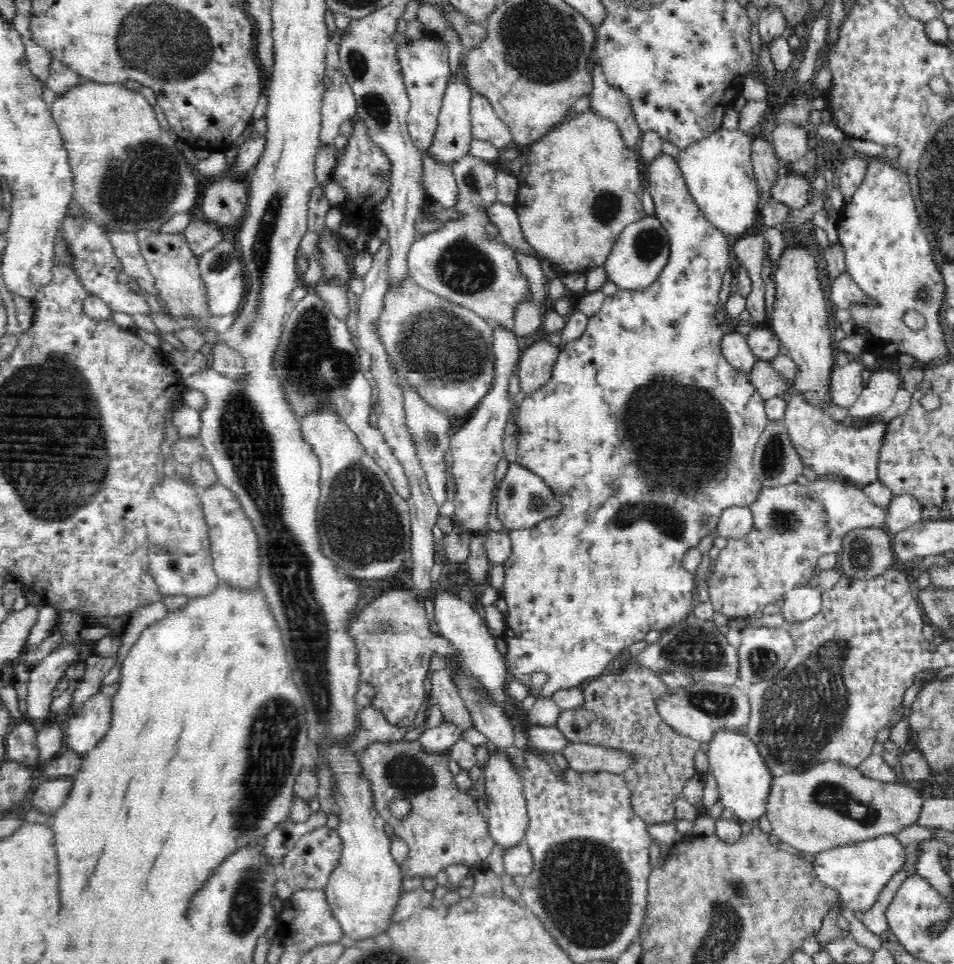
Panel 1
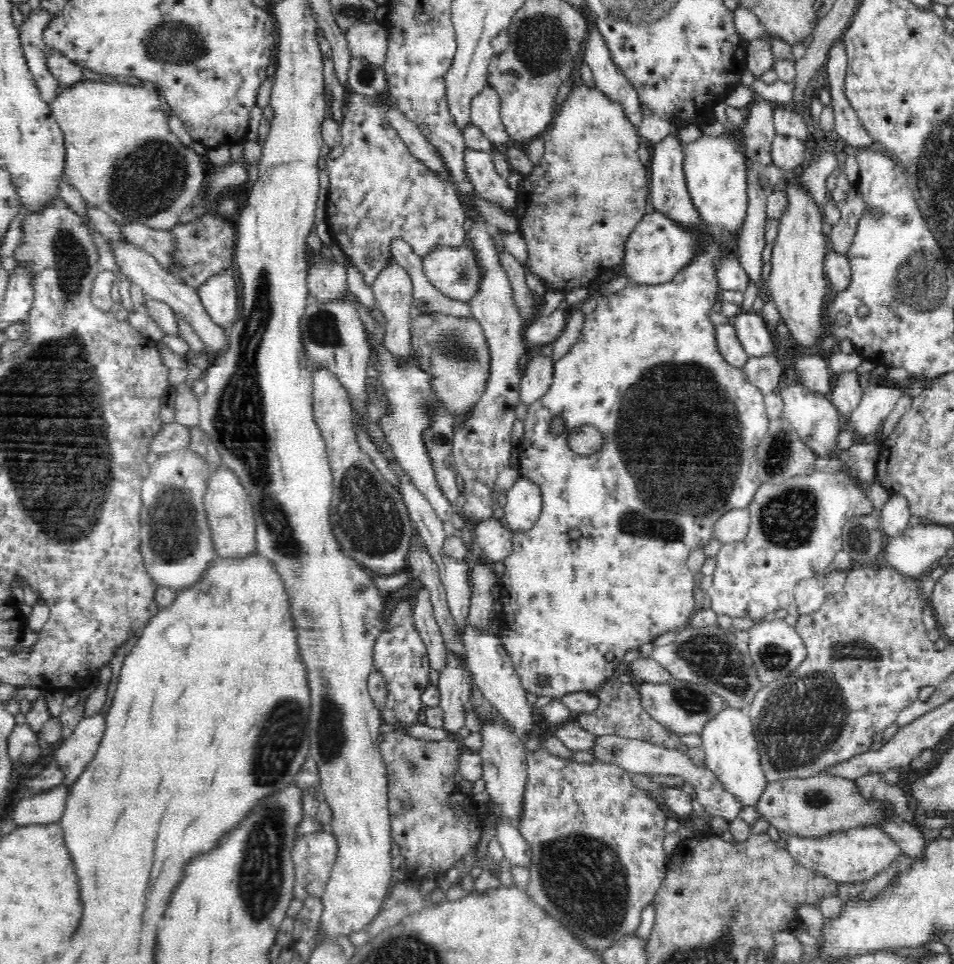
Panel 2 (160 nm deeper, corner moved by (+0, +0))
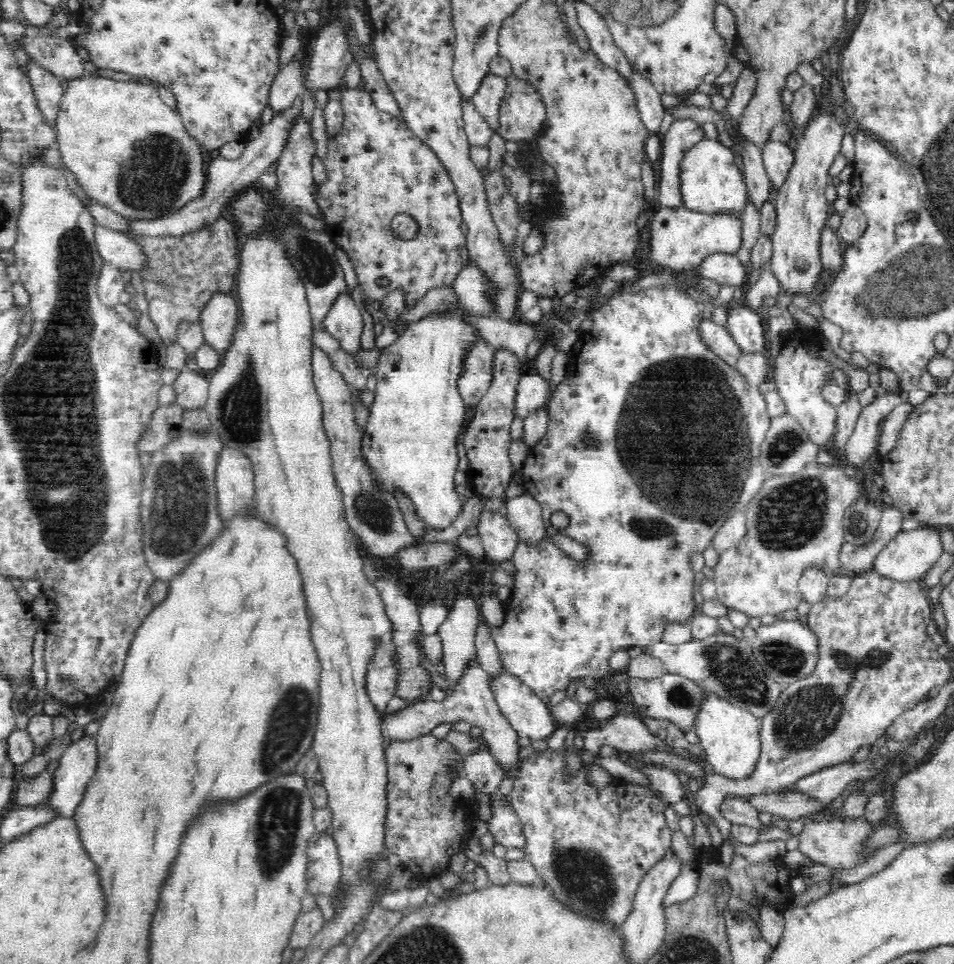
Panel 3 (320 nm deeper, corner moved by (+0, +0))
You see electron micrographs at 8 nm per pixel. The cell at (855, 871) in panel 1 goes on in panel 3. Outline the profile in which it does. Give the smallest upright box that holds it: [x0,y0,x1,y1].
[798,816,877,870]

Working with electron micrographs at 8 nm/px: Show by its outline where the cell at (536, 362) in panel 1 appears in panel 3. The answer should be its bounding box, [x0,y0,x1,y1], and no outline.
[515,372,551,418]

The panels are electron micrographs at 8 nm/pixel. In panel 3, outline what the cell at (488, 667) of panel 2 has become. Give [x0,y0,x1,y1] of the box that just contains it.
[487,666,558,745]

